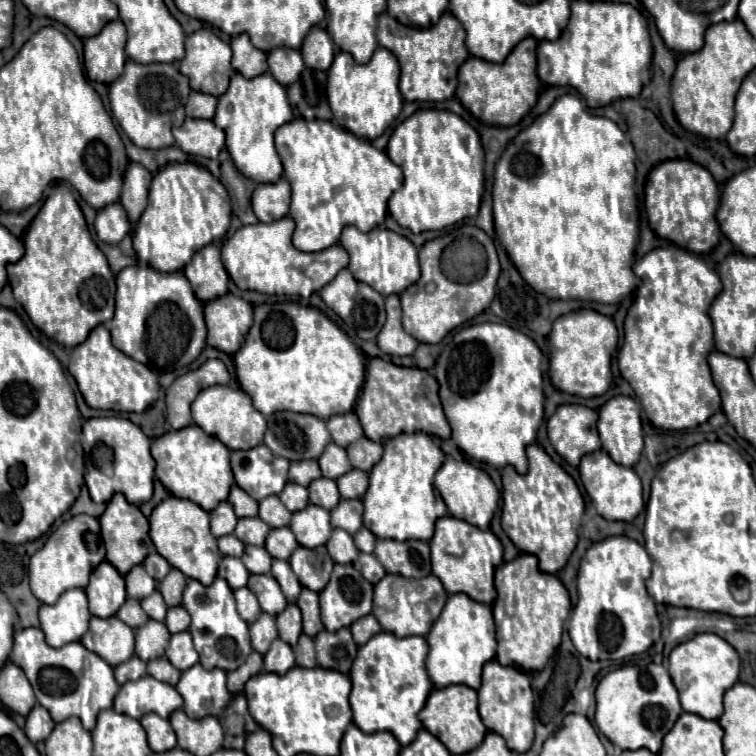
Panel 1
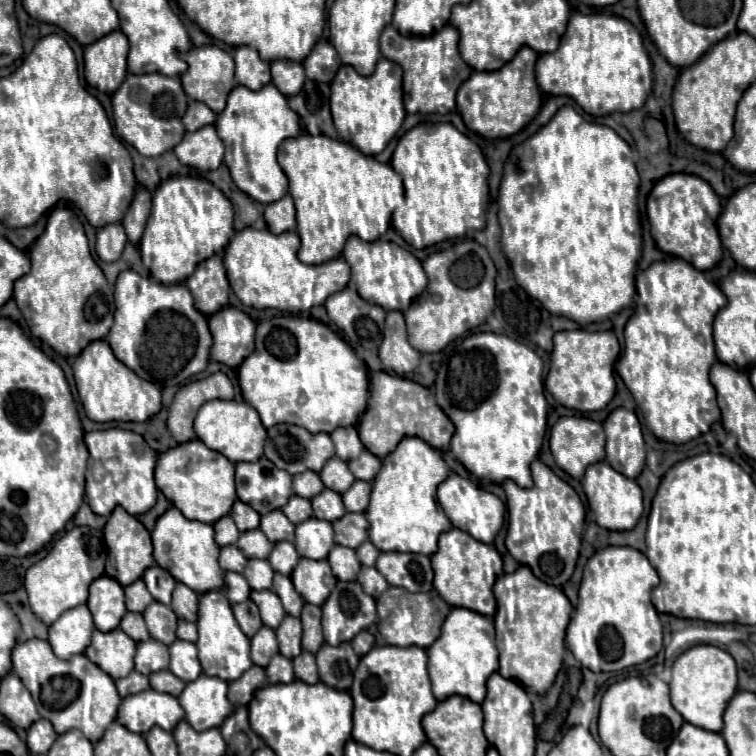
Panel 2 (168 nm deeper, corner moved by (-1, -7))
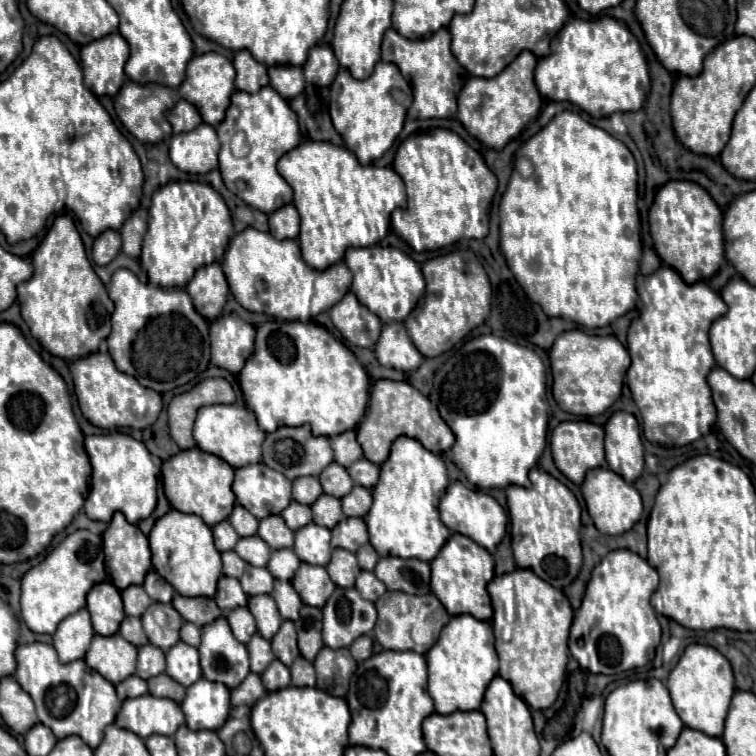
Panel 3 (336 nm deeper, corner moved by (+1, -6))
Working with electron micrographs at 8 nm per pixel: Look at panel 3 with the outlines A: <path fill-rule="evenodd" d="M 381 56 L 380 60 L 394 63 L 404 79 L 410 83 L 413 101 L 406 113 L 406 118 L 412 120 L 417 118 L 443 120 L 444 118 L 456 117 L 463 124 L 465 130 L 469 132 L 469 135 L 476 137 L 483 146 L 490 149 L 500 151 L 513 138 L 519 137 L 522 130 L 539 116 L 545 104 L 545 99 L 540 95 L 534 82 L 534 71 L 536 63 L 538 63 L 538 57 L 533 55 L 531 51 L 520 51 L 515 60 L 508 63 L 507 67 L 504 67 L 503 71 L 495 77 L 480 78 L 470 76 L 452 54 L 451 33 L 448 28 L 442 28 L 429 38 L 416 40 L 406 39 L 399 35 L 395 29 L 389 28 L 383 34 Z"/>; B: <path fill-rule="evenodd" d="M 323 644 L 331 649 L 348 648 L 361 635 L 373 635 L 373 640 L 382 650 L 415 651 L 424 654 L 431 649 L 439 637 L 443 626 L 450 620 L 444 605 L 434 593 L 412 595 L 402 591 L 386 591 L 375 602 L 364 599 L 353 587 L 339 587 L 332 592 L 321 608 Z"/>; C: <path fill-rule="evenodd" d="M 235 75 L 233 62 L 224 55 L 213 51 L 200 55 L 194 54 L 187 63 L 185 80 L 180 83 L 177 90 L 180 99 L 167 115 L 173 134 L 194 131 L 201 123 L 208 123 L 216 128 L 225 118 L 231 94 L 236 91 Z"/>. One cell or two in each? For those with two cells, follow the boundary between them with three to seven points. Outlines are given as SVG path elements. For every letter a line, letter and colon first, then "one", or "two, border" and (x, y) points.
A: two, border (470, 76), (458, 92), (455, 116)
B: two, border (374, 603), (377, 618), (372, 633)
C: two, border (180, 98), (186, 99), (198, 111), (199, 116), (204, 122)

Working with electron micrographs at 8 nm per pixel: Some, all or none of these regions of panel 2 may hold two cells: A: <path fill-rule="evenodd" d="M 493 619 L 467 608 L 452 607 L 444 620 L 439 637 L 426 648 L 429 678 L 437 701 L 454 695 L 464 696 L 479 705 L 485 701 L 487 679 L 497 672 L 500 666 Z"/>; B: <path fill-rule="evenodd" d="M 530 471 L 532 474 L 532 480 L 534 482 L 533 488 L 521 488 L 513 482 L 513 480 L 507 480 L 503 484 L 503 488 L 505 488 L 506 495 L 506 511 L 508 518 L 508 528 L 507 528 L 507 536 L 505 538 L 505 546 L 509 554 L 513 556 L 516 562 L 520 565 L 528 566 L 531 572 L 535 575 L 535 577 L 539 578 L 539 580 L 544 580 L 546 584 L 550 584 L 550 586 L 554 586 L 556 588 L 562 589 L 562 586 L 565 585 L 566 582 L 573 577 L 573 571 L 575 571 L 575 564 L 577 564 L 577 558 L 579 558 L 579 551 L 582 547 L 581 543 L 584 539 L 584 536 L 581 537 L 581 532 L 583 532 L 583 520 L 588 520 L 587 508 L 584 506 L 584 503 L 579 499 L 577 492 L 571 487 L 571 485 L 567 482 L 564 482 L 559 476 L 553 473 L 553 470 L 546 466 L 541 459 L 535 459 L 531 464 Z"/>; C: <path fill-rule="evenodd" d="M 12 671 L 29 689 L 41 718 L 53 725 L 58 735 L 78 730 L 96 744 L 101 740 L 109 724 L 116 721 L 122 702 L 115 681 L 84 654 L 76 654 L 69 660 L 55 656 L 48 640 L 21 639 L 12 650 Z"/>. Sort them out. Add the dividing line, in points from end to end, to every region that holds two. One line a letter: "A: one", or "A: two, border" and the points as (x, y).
A: one
B: one
C: one

